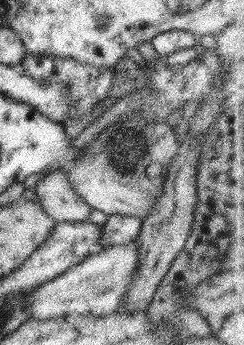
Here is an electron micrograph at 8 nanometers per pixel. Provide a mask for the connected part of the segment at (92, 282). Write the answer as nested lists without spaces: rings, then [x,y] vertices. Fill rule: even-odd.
[[[134,240],[124,245],[100,248],[96,253],[86,256],[82,262],[70,266],[62,275],[47,280],[38,286],[33,292],[25,297],[25,308],[29,311],[32,319],[46,321],[65,315],[94,315],[104,317],[109,313],[116,312],[125,298],[125,293],[130,282],[137,272],[139,243]]]

